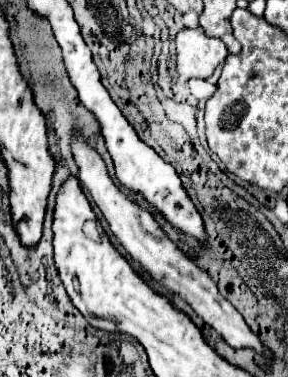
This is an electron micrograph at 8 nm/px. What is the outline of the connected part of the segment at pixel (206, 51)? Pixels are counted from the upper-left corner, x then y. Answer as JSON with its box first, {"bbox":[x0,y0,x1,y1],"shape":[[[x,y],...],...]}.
{"bbox":[175,27,227,81],"shape":[[[201,27],[181,29],[175,37],[177,47],[177,77],[181,81],[199,77],[207,79],[213,75],[217,65],[225,61],[227,47],[213,37],[207,37]]]}

